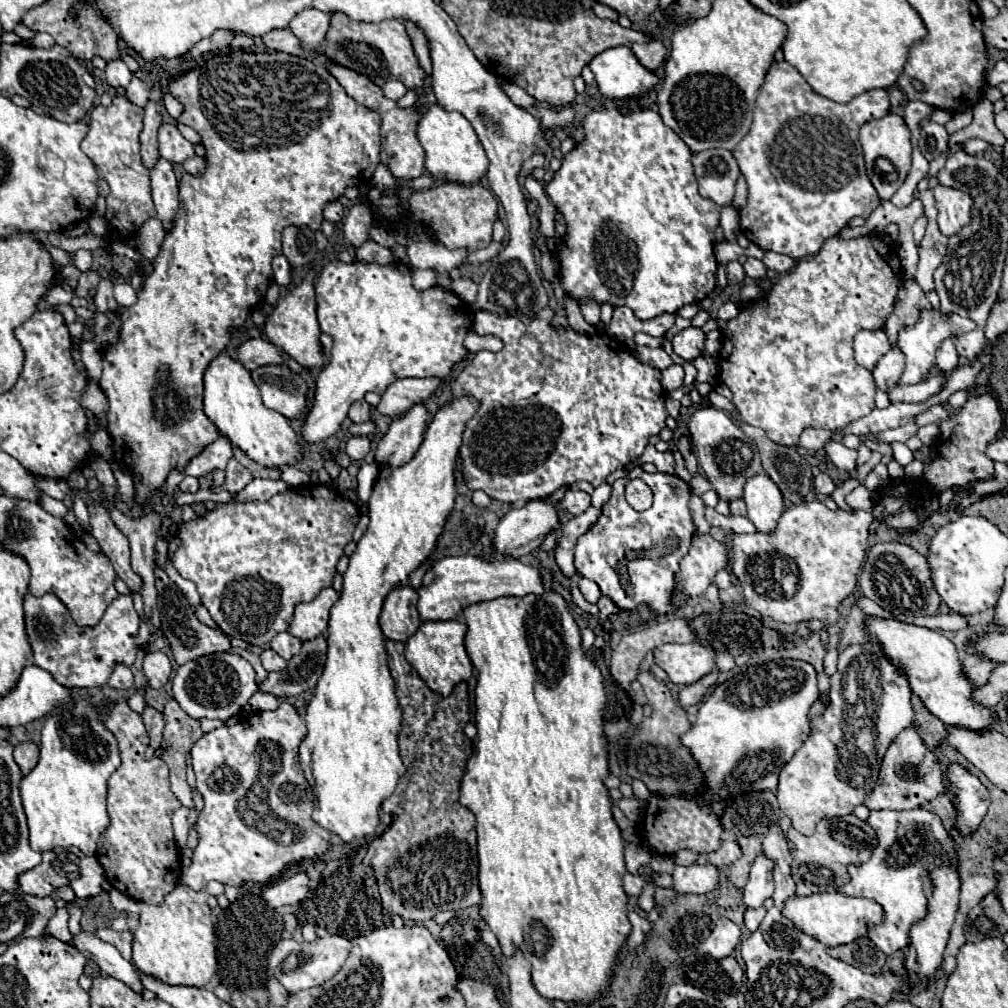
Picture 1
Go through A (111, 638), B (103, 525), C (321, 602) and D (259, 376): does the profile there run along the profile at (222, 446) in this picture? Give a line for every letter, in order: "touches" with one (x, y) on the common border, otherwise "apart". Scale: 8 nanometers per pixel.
A: apart
B: apart
C: apart
D: apart

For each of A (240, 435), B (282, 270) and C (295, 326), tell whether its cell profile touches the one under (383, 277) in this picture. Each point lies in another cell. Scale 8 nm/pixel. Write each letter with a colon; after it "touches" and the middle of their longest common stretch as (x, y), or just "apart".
A: touches (299, 439)
B: apart
C: touches (316, 307)

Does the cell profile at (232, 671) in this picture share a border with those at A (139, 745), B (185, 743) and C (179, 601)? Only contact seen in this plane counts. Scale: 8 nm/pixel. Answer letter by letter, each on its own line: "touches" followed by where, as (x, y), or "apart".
A: apart
B: touches (183, 709)
C: touches (205, 655)

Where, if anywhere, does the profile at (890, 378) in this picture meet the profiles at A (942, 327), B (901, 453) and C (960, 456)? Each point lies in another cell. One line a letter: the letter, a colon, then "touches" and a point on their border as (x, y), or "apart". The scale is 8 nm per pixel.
A: touches (904, 363)
B: apart
C: apart

